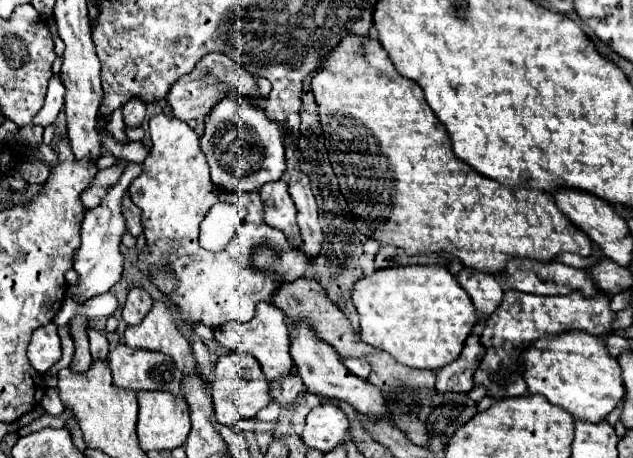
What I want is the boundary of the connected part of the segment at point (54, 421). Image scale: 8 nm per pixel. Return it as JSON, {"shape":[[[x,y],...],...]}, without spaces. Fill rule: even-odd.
{"shape":[[[66,410],[66,412],[63,412],[58,416],[47,416],[46,413],[40,418],[34,420],[28,426],[21,428],[18,431],[18,437],[26,436],[31,432],[41,430],[42,428],[62,428],[65,425],[66,418],[70,418],[70,416],[72,416],[72,412],[70,412],[70,410]]]}

